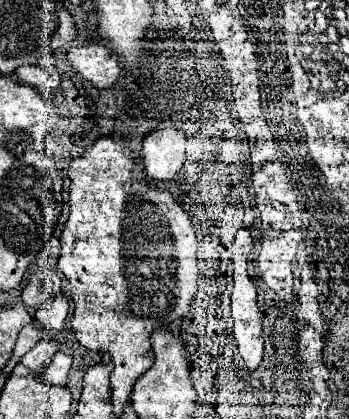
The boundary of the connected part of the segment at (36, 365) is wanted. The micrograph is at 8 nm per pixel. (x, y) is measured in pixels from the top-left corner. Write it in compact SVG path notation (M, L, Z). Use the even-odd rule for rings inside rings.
M43 338L19 362L23 366L27 366L29 370L33 370L33 372L41 372L43 366L51 360L51 356L55 352L57 352L57 342L55 340L49 340L49 338Z

